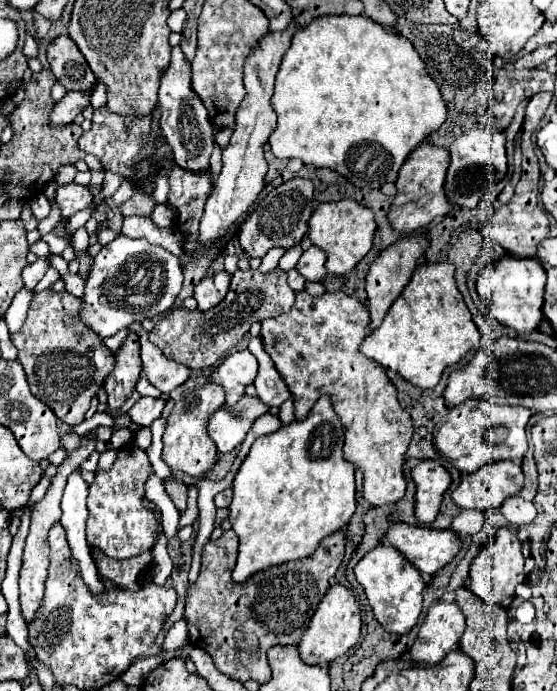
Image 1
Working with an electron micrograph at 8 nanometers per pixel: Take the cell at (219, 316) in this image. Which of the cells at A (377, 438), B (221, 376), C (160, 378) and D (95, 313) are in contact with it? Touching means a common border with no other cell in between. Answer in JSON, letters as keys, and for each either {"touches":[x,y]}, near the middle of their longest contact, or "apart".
{"A":{"touches":[283,313]},"B":{"touches":[226,355]},"C":{"touches":[167,356]},"D":{"touches":[163,313]}}

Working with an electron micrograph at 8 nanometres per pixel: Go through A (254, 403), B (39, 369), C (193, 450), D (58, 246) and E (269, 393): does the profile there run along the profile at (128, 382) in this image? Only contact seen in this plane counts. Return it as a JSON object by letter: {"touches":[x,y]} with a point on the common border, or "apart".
{"A":"apart","B":{"touches":[112,369]},"C":"apart","D":"apart","E":"apart"}

